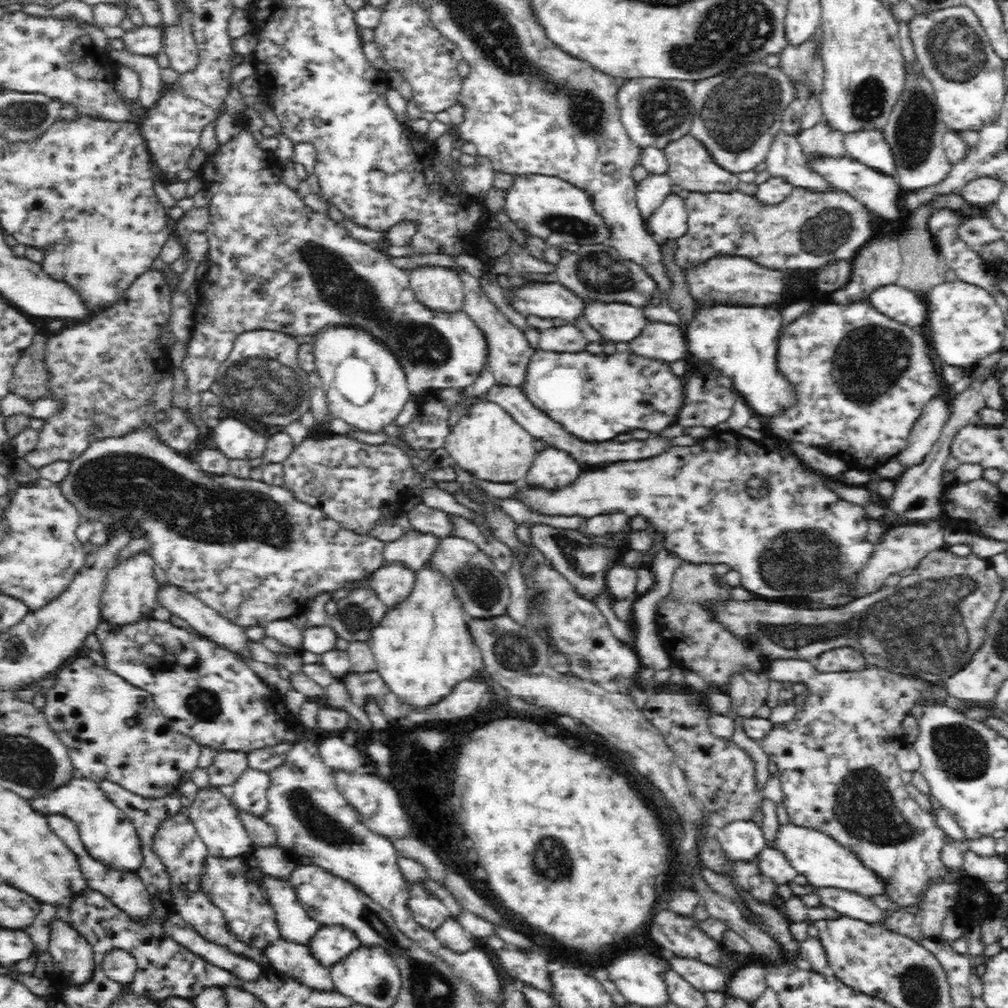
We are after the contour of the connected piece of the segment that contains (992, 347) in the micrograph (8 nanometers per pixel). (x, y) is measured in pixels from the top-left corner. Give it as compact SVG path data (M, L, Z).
M941 282L928 292L927 319L932 330L932 348L944 365L971 373L980 360L1000 351L1006 326L1002 310L990 292L972 282Z

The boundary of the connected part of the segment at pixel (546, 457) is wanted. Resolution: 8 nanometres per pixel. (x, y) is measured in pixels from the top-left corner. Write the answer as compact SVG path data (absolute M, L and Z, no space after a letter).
M548 447L532 460L521 484L543 490L544 493L560 493L572 486L582 474L582 466L566 451Z

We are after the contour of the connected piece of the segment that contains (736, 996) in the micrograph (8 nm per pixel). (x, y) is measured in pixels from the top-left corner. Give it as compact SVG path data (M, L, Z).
M747 965L730 975L724 994L731 1000L742 1000L752 1007L763 998L766 988L765 965Z

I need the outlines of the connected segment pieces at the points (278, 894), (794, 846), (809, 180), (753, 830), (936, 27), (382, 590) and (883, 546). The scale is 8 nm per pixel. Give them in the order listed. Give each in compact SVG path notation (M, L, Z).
M268 876L266 887L272 895L273 907L277 910L277 921L280 933L296 942L307 943L321 923L310 918L309 911L296 898L297 891L287 880Z
M789 822L779 824L774 834L774 849L786 858L797 874L807 878L812 886L834 886L844 888L864 895L881 894L882 884L878 877L862 865L853 852L850 852L842 843L838 842L833 835L824 830L818 830L814 826L806 826L804 823Z
M781 132L778 134L778 136L776 136L776 140L774 140L774 144L772 144L768 155L765 158L765 162L767 164L767 170L771 174L775 174L776 176L780 175L787 178L787 181L794 186L801 186L802 188L808 189L812 192L844 191L844 193L848 194L848 192L845 192L845 190L838 188L837 184L826 180L820 173L817 173L810 167L806 166L804 157L804 153L795 138Z
M735 820L716 828L716 835L727 855L736 863L752 863L761 850L767 847L760 823L752 820Z
M965 5L917 14L909 22L917 62L934 88L948 130L979 131L1003 107L1006 94L1005 60L994 51L978 16Z
M384 560L383 564L375 567L365 578L348 582L344 588L366 588L378 595L378 598L390 607L399 599L406 598L414 584L414 570L402 560Z
M929 520L925 523L912 523L909 526L898 528L888 527L888 532L876 546L866 570L861 574L858 592L864 587L871 592L881 588L882 582L891 574L897 574L908 568L915 568L924 558L934 551L947 547L944 544L943 528L938 520Z

